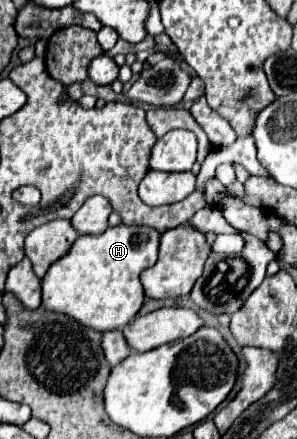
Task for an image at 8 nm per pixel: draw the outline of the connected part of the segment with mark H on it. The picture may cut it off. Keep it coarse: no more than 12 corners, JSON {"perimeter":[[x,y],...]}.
{"perimeter":[[159,231],[81,235],[43,277],[43,305],[97,331],[145,303]]}

